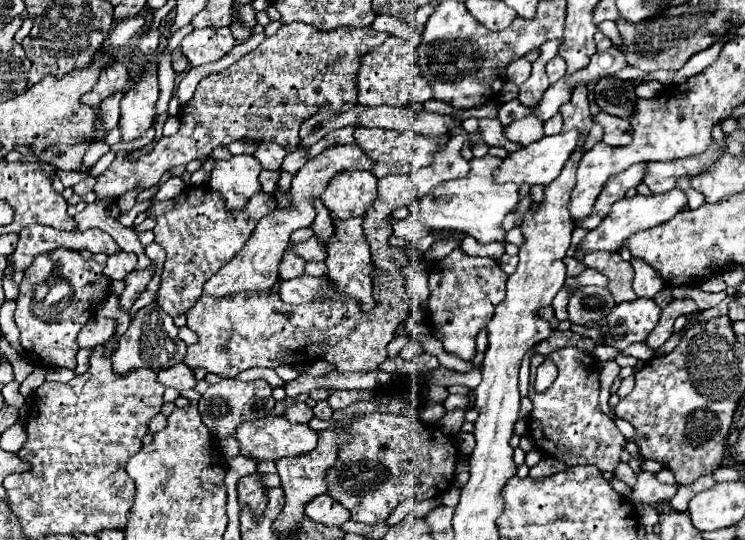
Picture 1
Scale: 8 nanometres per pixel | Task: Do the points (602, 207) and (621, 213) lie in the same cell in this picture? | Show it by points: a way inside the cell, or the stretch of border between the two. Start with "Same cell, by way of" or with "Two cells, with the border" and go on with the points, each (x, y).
Two cells, with the border (589, 231), (598, 227), (611, 212), (611, 207), (626, 197)

